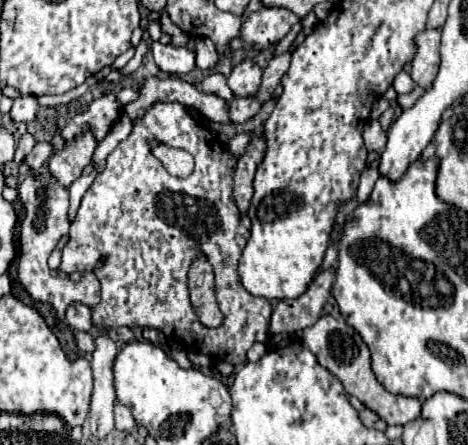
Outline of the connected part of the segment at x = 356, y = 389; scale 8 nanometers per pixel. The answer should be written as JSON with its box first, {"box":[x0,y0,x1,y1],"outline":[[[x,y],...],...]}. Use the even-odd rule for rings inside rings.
{"box":[299,316,421,426],"outline":[[[321,316],[321,320],[315,326],[301,330],[299,338],[317,356],[319,364],[327,368],[335,378],[341,380],[341,384],[345,386],[349,394],[357,396],[365,404],[365,408],[373,410],[387,424],[405,426],[409,420],[415,420],[417,416],[421,416],[421,400],[407,398],[407,396],[395,396],[379,384],[379,380],[373,376],[373,370],[371,370],[371,352],[367,344],[343,320],[335,320],[333,316]]]}

